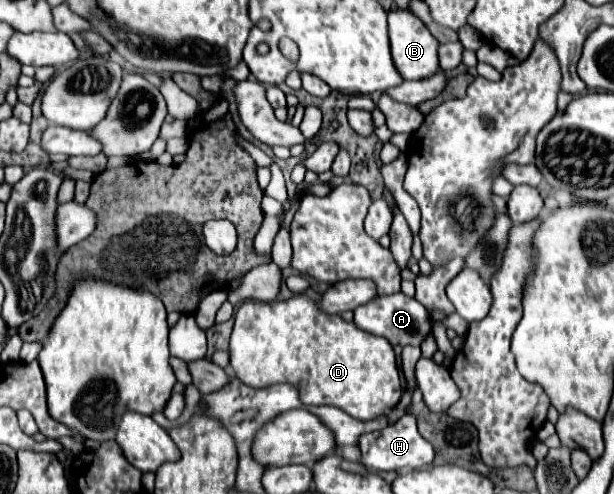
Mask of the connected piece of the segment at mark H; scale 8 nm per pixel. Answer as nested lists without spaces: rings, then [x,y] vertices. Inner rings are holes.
[[[406,413],[394,425],[388,425],[382,431],[360,435],[358,449],[360,449],[360,463],[364,467],[368,467],[370,471],[398,471],[398,473],[400,471],[414,471],[414,469],[426,469],[434,461],[434,449],[418,433],[416,415],[412,415],[412,413]]]

